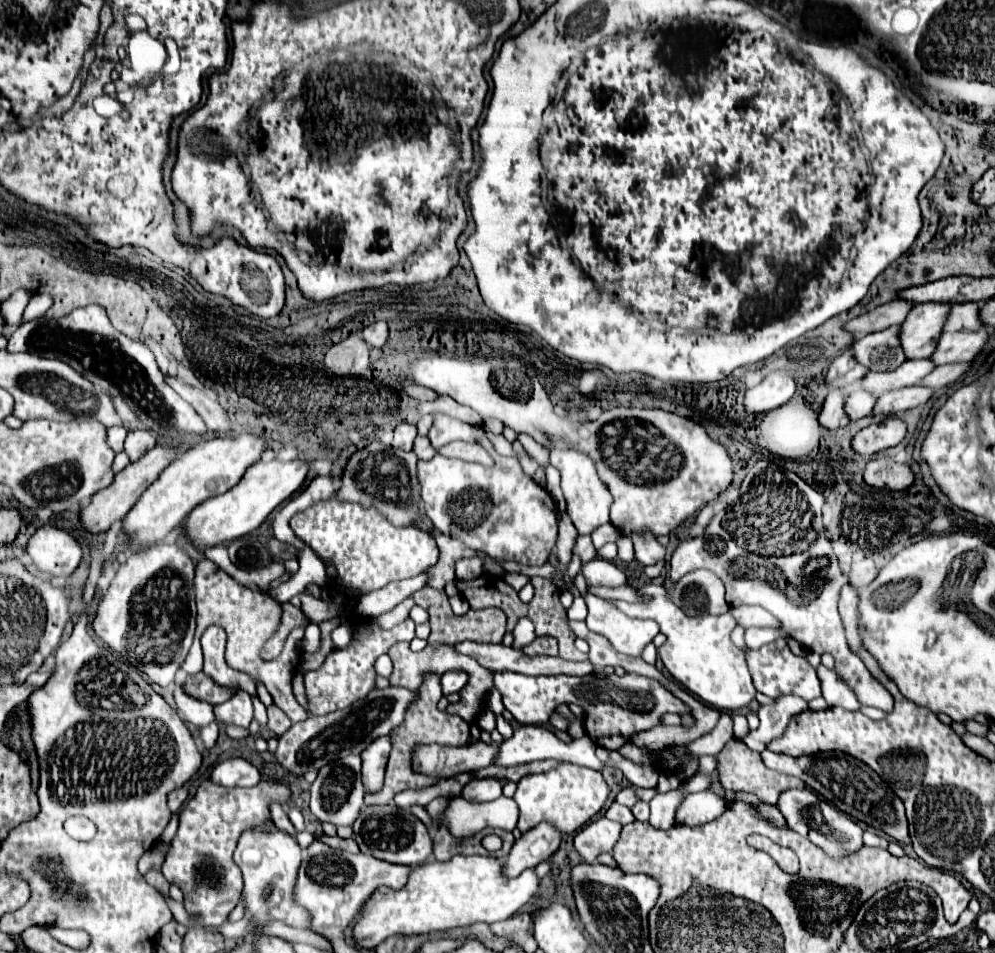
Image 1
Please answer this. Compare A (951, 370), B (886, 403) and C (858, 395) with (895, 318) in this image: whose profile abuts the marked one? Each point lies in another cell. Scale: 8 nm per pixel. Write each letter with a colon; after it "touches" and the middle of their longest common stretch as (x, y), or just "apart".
A: apart
B: apart
C: apart

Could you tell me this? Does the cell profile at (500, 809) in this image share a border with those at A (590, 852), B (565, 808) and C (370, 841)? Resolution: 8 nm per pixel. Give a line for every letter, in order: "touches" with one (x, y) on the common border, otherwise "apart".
A: apart
B: touches (518, 810)
C: touches (420, 820)

